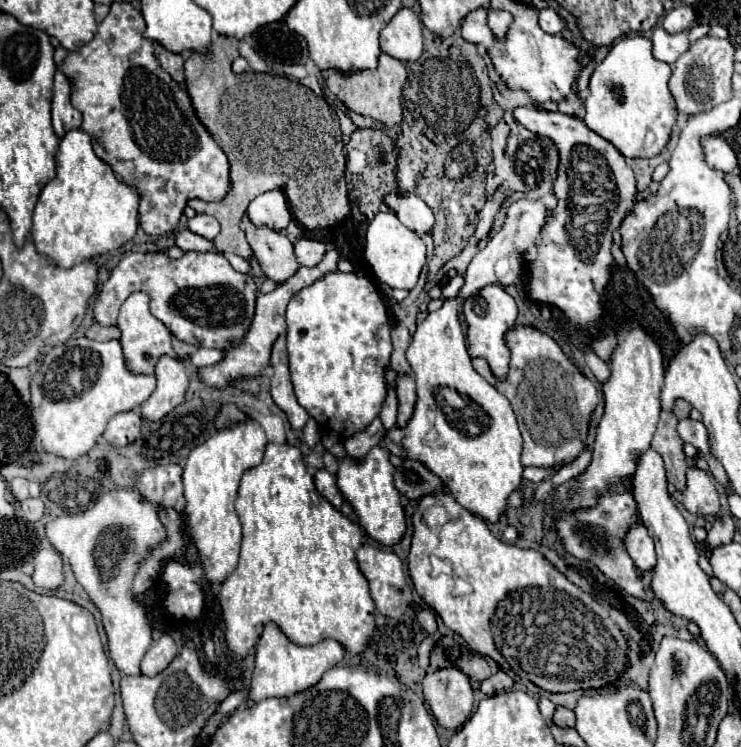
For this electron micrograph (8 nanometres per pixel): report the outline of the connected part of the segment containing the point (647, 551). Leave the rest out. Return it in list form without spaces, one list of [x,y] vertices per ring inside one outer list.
[[[629,526],[629,530],[623,536],[623,544],[625,544],[625,552],[631,556],[633,564],[637,566],[637,570],[647,572],[655,566],[655,550],[653,550],[653,540],[647,534],[645,526]]]

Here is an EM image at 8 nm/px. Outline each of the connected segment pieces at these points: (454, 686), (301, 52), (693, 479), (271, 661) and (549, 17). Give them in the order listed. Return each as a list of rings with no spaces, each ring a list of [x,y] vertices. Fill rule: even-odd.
[[[459,668],[427,672],[423,678],[423,696],[439,726],[457,730],[473,710],[473,688]]]
[[[283,20],[259,28],[253,34],[253,44],[259,56],[267,62],[305,64],[309,60],[307,42],[303,36],[291,32]]]
[[[695,468],[687,472],[687,488],[677,492],[675,498],[697,516],[717,516],[719,514],[719,494],[713,484],[711,474]]]
[[[267,624],[255,650],[255,668],[253,668],[253,680],[249,684],[247,696],[253,702],[261,702],[265,698],[289,698],[297,692],[303,692],[311,686],[315,686],[321,676],[337,666],[343,660],[345,648],[335,640],[323,640],[315,646],[297,646],[289,642],[275,624]]]
[[[545,8],[539,12],[539,26],[547,32],[547,34],[559,34],[565,28],[565,22],[557,16],[555,10]]]

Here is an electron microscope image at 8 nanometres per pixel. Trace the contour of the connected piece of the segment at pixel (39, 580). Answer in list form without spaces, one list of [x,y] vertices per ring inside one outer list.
[[[51,546],[41,548],[33,556],[33,584],[39,588],[57,588],[63,584],[61,554]]]

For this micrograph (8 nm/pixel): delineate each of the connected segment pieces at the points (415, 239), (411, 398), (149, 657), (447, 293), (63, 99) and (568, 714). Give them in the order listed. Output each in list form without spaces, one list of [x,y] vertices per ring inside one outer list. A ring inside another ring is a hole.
[[[379,212],[367,226],[363,256],[369,262],[369,266],[373,268],[379,282],[383,282],[391,288],[411,290],[417,284],[417,278],[425,264],[425,244],[419,238],[419,234],[415,234],[413,230],[403,226],[393,212]]]
[[[399,376],[397,378],[397,398],[399,398],[399,416],[397,416],[397,428],[405,428],[411,420],[413,408],[415,408],[415,382],[411,376]]]
[[[163,634],[157,642],[153,642],[149,652],[145,654],[145,658],[141,662],[141,672],[145,676],[157,676],[159,672],[163,672],[169,666],[169,662],[175,656],[177,656],[177,646],[175,646],[173,638]]]
[[[455,276],[447,282],[447,286],[443,286],[443,298],[455,298],[459,294],[459,290],[463,288],[465,278],[463,276]]]
[[[55,72],[55,90],[53,90],[53,128],[57,138],[63,138],[69,130],[81,126],[81,112],[71,106],[71,84],[63,72]]]
[[[559,706],[559,708],[555,710],[553,722],[555,722],[557,726],[569,726],[569,728],[573,728],[573,726],[575,726],[575,712],[569,710],[569,708]]]

